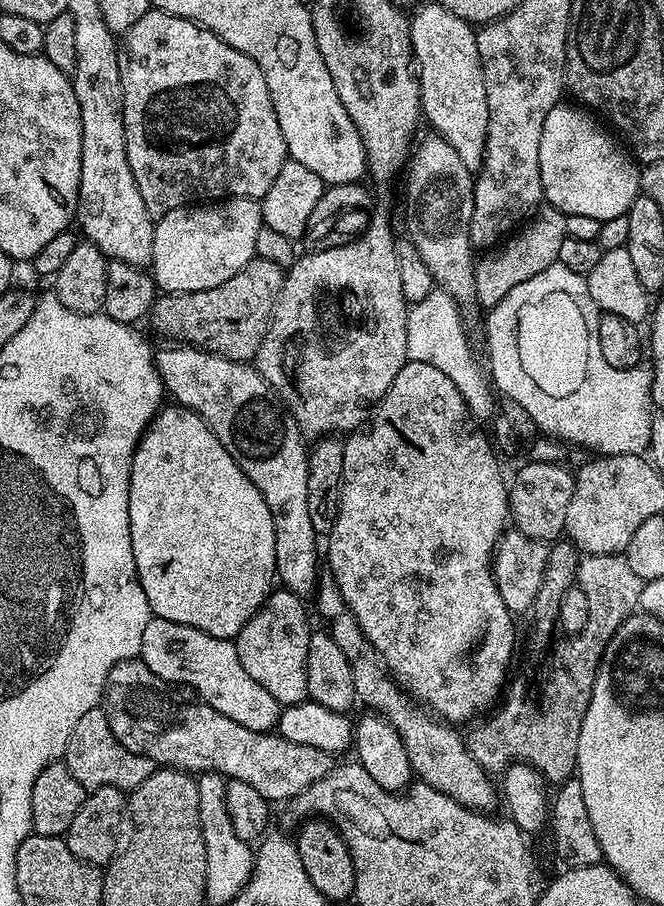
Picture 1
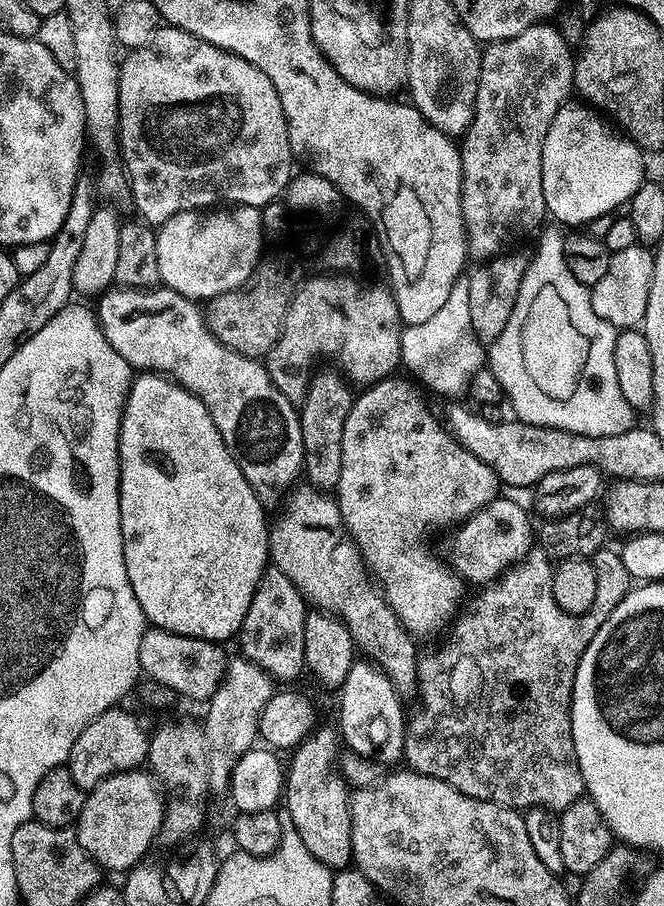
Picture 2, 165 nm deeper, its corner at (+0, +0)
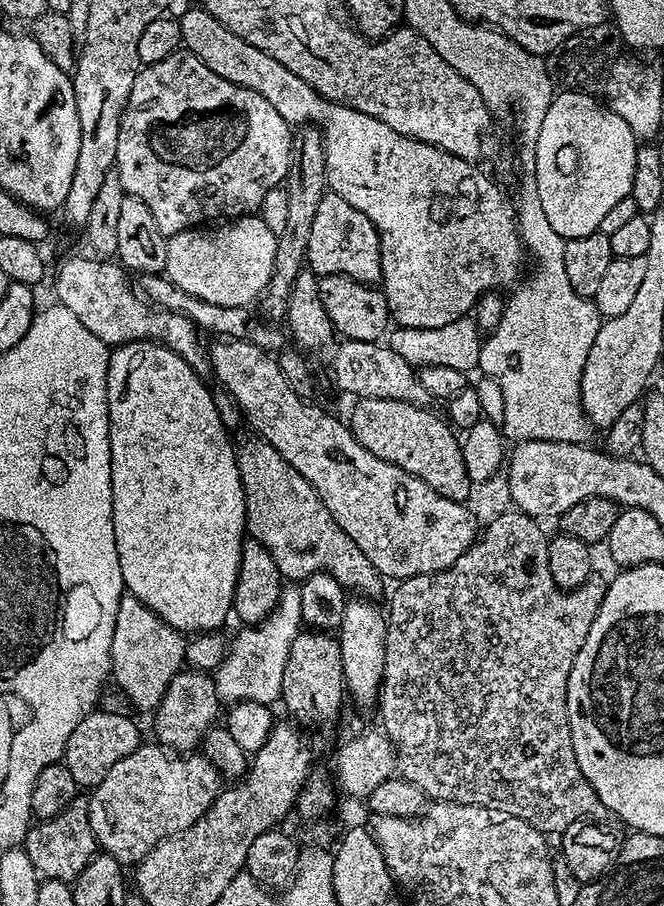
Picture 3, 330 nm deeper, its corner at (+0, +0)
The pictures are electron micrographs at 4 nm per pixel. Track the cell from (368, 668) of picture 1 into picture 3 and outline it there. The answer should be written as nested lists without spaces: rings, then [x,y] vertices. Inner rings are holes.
[[[263,438],[255,439],[239,445],[236,453],[248,511],[246,528],[251,539],[261,544],[270,554],[270,558],[274,558],[281,577],[288,582],[303,582],[314,572],[325,572],[338,578],[341,586],[357,597],[377,598],[376,596],[382,595],[385,581],[380,571],[373,566],[370,558],[366,558],[358,542],[354,542],[354,538],[350,538],[350,534],[346,534],[346,530],[342,530],[342,526],[334,522],[330,510],[322,502],[322,498],[318,498],[314,486],[310,486],[310,482],[306,482],[306,478],[298,474],[298,470],[294,470],[294,466],[290,466],[290,462],[286,462],[282,454],[278,454],[278,450],[274,450],[274,446],[267,444]]]

